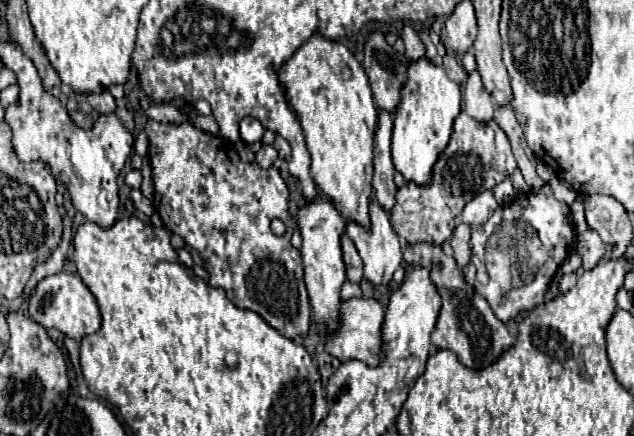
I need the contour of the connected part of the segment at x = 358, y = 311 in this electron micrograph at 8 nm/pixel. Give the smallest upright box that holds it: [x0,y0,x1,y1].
[326,299,384,367]

